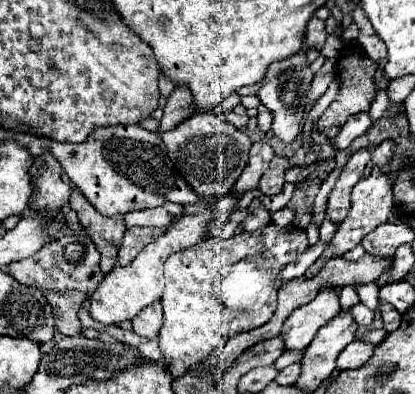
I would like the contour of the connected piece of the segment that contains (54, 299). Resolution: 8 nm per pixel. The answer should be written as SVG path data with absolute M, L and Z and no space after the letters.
M43 291L47 297L49 305L53 307L53 317L55 317L55 327L63 335L79 335L81 333L81 323L77 319L77 311L87 297L85 293L77 291Z

